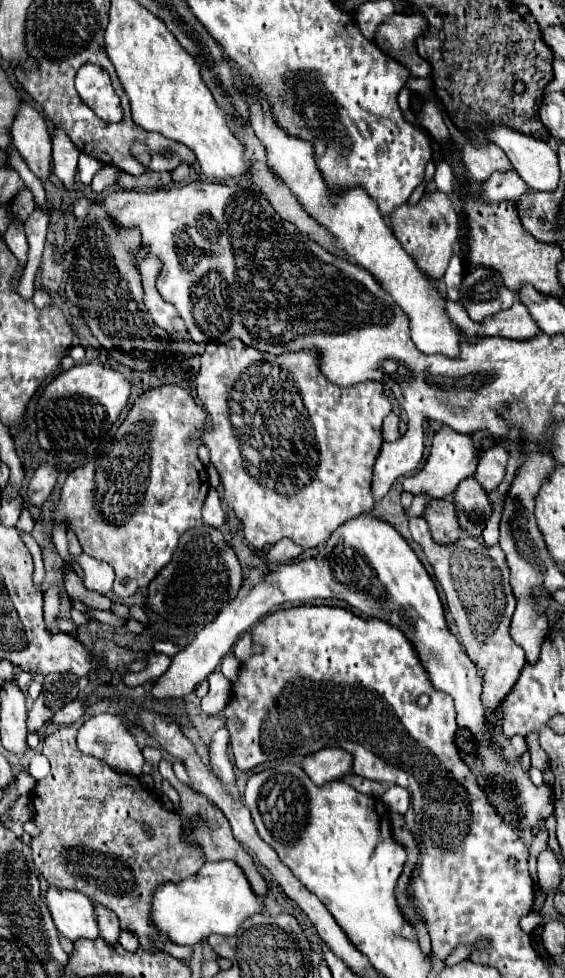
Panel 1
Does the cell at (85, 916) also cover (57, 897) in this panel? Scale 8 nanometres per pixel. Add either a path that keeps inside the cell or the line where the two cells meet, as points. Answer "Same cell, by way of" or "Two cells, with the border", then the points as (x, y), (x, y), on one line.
Same cell, by way of (68, 913)

